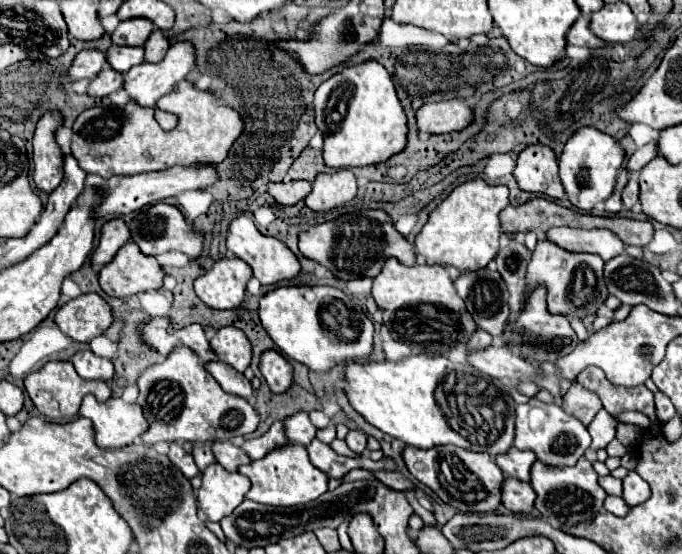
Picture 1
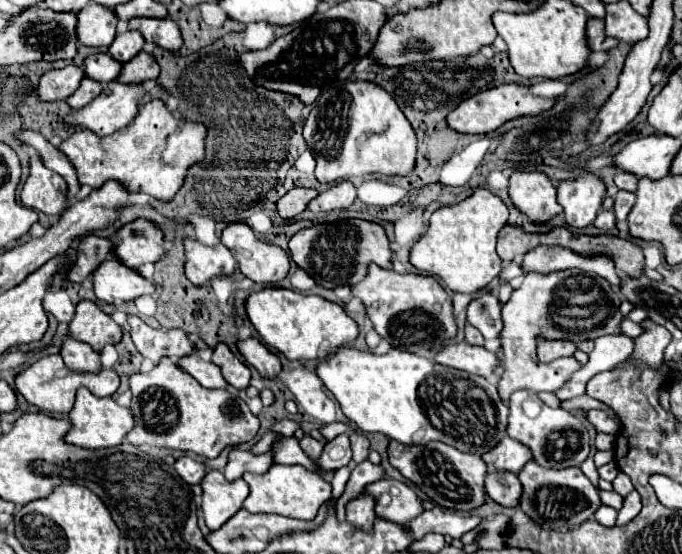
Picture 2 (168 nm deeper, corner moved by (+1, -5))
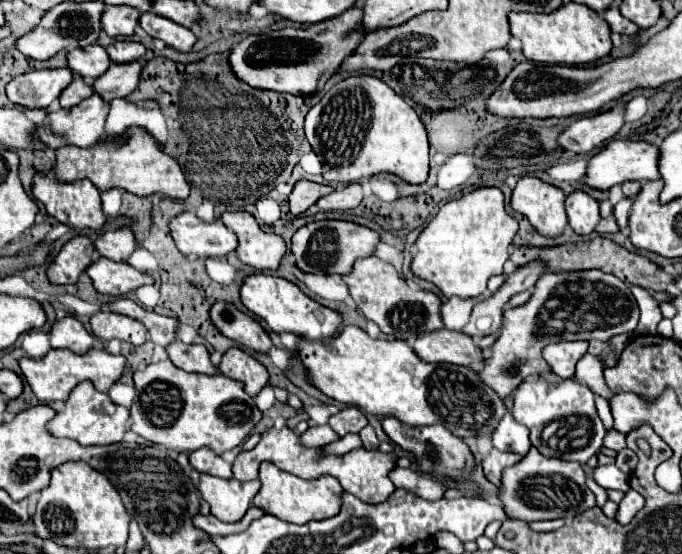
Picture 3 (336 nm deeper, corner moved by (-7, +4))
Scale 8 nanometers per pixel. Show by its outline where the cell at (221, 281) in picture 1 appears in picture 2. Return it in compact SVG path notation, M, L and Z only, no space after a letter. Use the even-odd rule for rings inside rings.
M184 239L184 257L186 277L198 287L208 283L212 277L232 275L236 267L234 255L222 243L208 247L194 239Z

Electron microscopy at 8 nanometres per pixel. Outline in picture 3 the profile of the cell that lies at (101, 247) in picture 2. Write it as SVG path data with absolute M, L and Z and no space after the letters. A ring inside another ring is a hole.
M84 234L68 240L48 268L50 282L52 284L76 284L80 274L86 272L86 268L90 266L94 252L96 252L94 240L90 240Z

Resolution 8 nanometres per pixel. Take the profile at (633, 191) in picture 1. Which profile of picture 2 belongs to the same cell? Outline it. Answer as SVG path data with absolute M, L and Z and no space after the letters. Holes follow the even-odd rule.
M618 191L618 195L614 197L614 215L616 215L616 223L624 221L634 205L634 193L624 193L624 191Z

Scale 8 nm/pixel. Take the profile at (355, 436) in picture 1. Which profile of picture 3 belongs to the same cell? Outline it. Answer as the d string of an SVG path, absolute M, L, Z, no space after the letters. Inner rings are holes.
M368 424L364 430L360 430L360 438L362 438L362 448L366 448L366 450L378 450L378 446L380 446L380 442L378 442L378 438L376 438L376 434L374 434L374 428Z

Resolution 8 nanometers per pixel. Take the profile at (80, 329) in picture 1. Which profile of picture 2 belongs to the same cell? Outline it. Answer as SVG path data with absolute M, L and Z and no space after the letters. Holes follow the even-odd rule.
M82 301L76 305L76 315L70 321L70 335L100 351L104 345L116 345L122 339L122 329L92 301Z

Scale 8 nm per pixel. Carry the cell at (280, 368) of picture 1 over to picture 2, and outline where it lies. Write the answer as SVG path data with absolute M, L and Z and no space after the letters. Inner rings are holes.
M250 337L250 339L246 339L246 341L238 341L236 347L238 347L238 351L244 355L244 359L246 359L252 367L256 367L256 371L258 371L262 377L274 379L274 377L282 371L278 357L276 357L274 353L270 353L258 339Z

